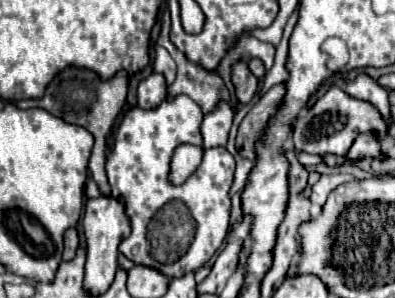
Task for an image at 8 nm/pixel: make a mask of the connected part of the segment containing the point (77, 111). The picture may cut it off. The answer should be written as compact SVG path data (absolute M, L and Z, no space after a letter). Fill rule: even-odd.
M67 66L47 84L43 98L39 98L39 100L19 100L17 102L19 108L47 110L49 114L65 120L67 124L77 124L77 126L81 126L81 128L85 128L93 134L95 144L93 144L93 150L91 150L88 172L97 182L101 194L111 194L111 188L109 188L107 176L105 176L105 160L107 160L105 140L112 132L111 128L115 124L115 118L123 110L123 104L125 104L125 98L127 98L127 84L129 84L129 74L125 70L119 70L109 80L101 80L93 70Z

